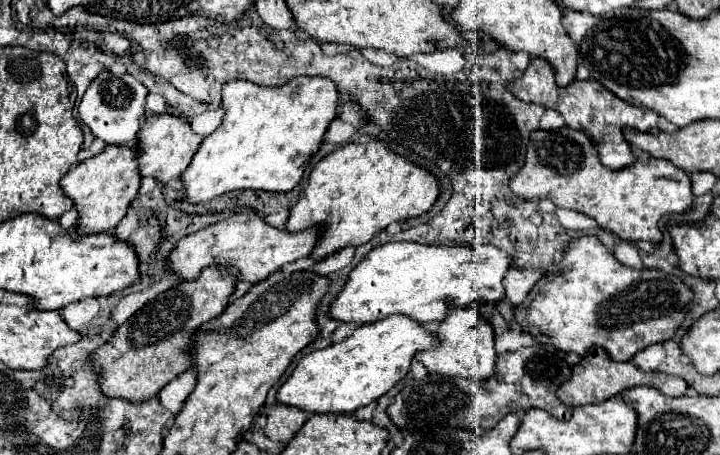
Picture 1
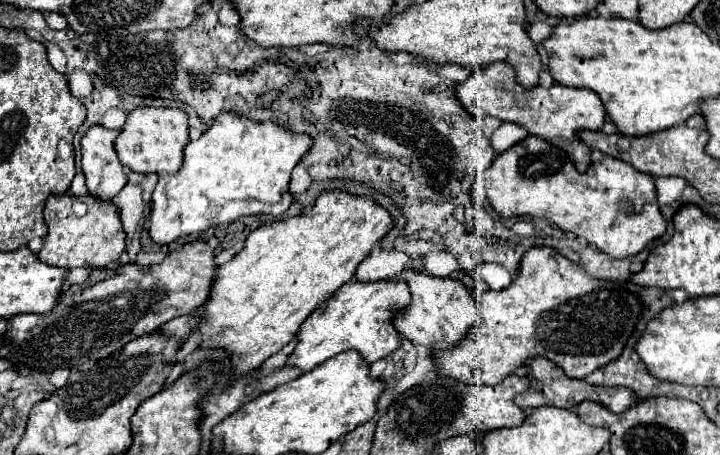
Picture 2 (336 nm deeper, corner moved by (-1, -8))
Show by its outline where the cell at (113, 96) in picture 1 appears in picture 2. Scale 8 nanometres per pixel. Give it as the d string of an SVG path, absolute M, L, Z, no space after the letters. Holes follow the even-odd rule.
M95 125L81 139L81 169L87 179L87 193L103 203L109 203L127 183L125 167L113 149L117 135L119 131Z

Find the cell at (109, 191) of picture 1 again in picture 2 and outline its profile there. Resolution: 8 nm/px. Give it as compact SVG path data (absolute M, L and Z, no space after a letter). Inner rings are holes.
M51 195L47 199L43 217L49 233L43 239L37 257L47 265L63 269L73 267L105 269L107 265L115 263L125 251L125 231L113 203L97 203L97 199L91 199L91 195L85 197Z

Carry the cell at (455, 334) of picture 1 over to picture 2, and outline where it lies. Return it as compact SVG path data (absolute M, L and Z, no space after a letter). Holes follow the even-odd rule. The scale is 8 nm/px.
M401 271L391 277L393 281L403 281L411 289L411 303L399 309L393 317L395 329L403 333L413 343L425 345L429 349L447 349L463 339L463 335L475 325L479 319L477 299L467 291L467 287L453 277L433 277L421 271Z

